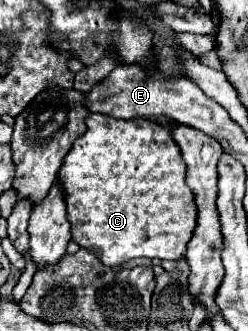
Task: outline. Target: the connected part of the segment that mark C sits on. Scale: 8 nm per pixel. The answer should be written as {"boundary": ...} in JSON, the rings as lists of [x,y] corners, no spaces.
{"boundary":[[[90,114],[86,126],[86,134],[74,142],[58,174],[66,192],[72,240],[92,250],[110,268],[122,266],[132,258],[180,260],[196,228],[198,208],[194,192],[186,184],[186,164],[170,130],[148,118],[118,120],[106,114]]]}

